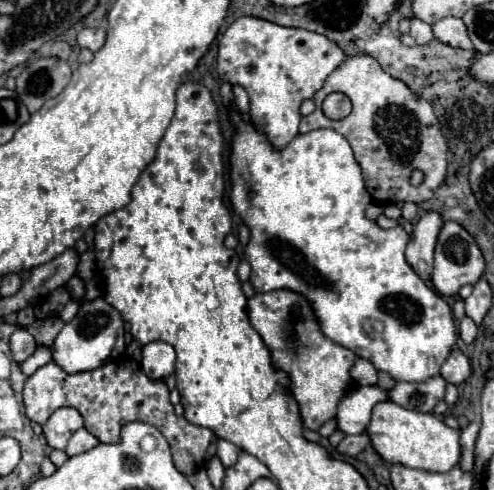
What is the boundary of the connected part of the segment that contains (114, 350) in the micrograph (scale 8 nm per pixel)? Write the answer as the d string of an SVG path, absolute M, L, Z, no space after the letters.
M73 276L67 282L67 288L69 288L71 296L75 300L79 300L81 306L79 306L79 312L75 314L75 318L71 322L67 322L63 326L63 330L57 334L57 338L51 346L53 362L59 364L59 368L63 368L67 374L95 370L95 368L103 366L109 358L115 358L117 354L121 354L125 350L123 318L103 298L95 298L91 302L85 300L85 286L81 282L77 282L77 276Z

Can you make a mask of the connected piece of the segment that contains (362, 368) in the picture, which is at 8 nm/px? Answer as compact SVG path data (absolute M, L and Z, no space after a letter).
M357 358L355 366L351 368L351 376L357 384L377 384L377 370L369 360Z

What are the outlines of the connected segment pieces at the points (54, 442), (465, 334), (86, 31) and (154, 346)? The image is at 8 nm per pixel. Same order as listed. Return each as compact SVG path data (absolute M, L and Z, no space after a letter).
M59 408L51 414L47 424L43 426L43 434L51 448L63 450L73 432L77 432L79 428L83 428L81 414L75 408Z
M463 318L461 322L459 322L459 336L461 336L461 340L465 342L465 344L471 344L473 340L475 340L475 336L477 336L477 326L475 326L475 322L471 320L471 318Z
M83 28L77 34L77 44L81 48L89 48L91 52L97 52L105 42L105 30L101 28Z
M149 342L143 346L143 372L151 376L151 380L165 380L175 371L175 350L167 342Z

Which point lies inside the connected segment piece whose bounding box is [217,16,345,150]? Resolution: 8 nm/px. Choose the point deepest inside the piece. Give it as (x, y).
(291, 65)

